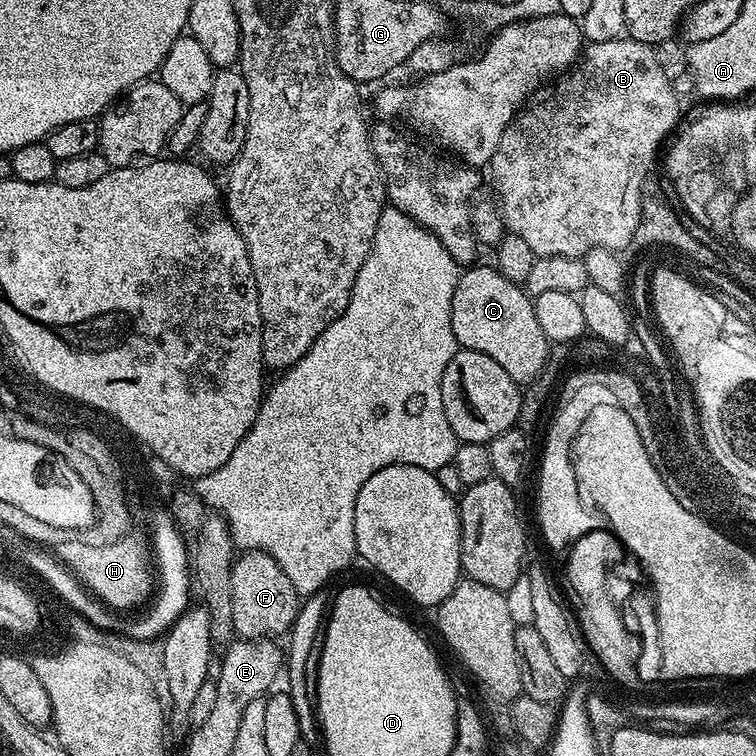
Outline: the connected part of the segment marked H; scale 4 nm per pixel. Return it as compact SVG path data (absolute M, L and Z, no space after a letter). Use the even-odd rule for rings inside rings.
M133 534L124 535L110 545L112 548L85 549L84 544L64 544L60 548L59 559L101 604L113 610L139 609L154 592L153 553L145 541L143 544Z

